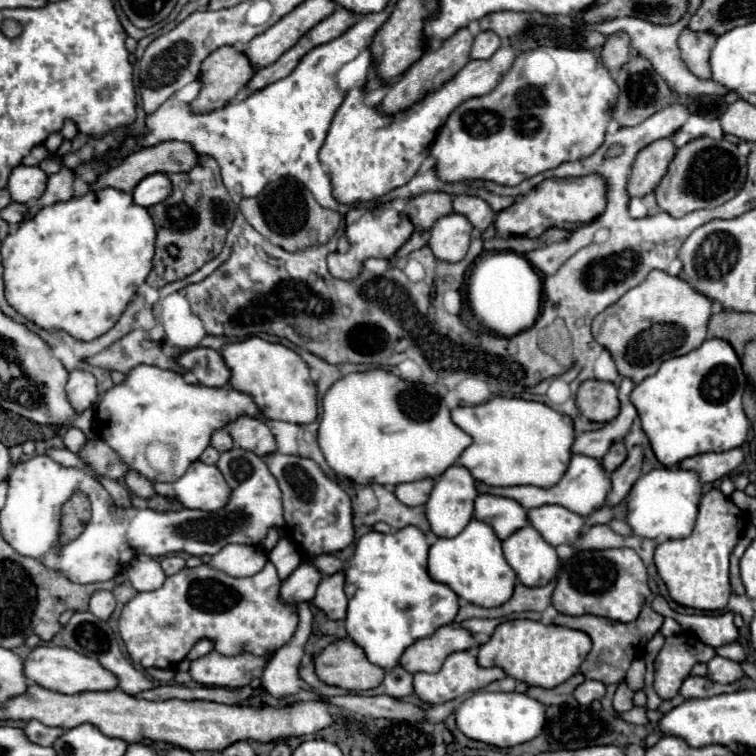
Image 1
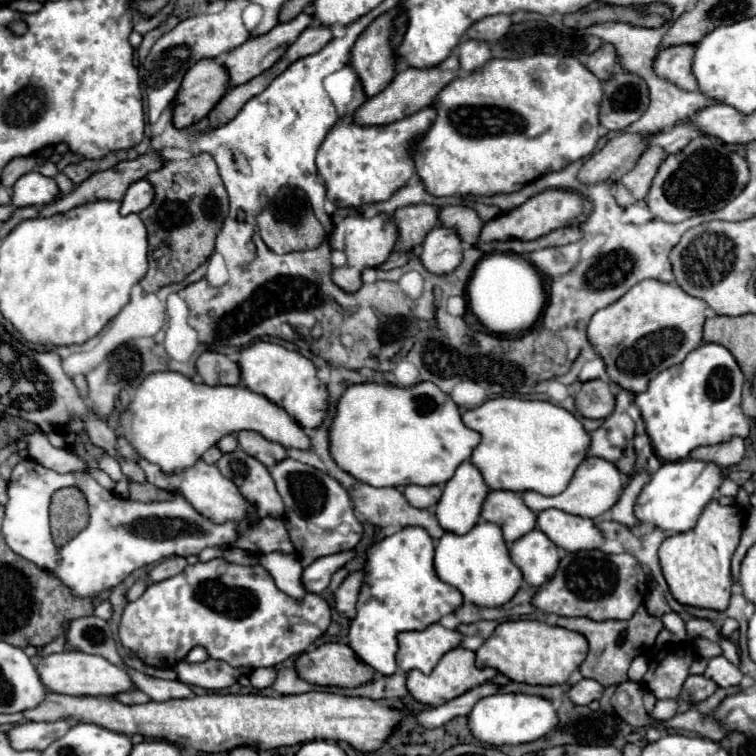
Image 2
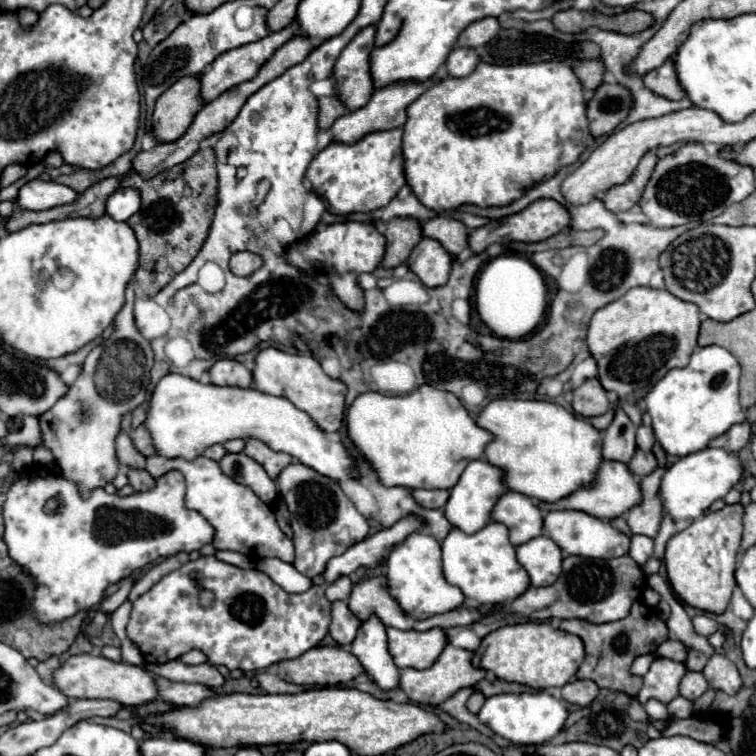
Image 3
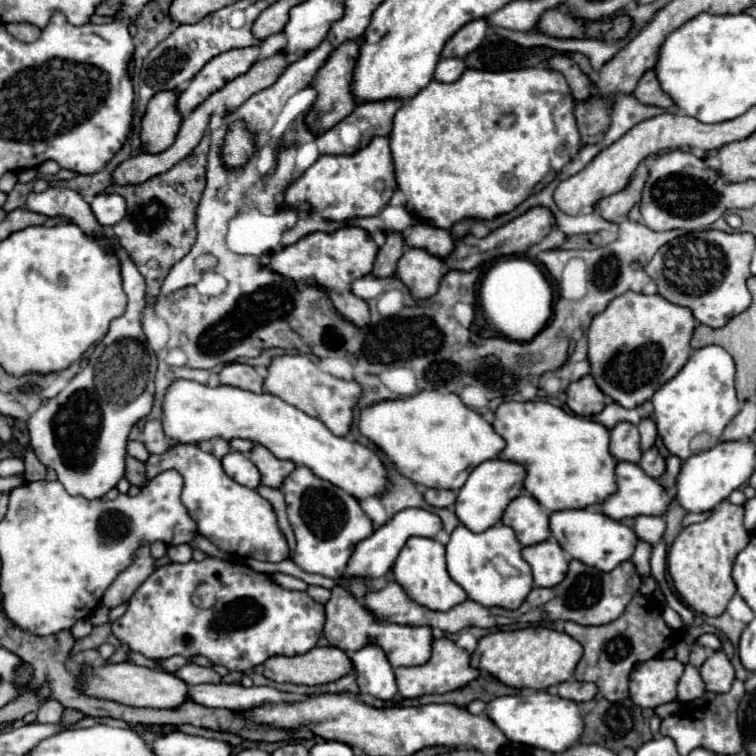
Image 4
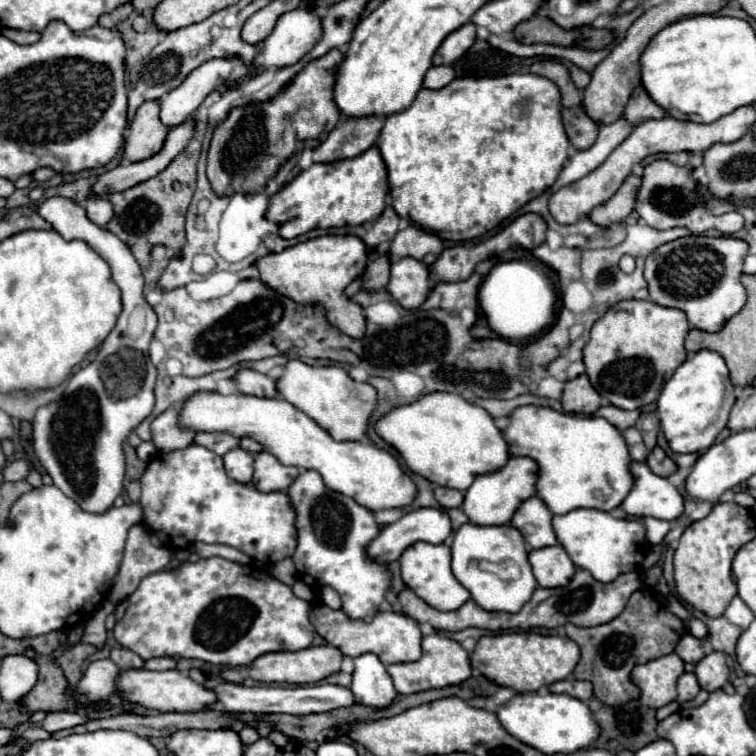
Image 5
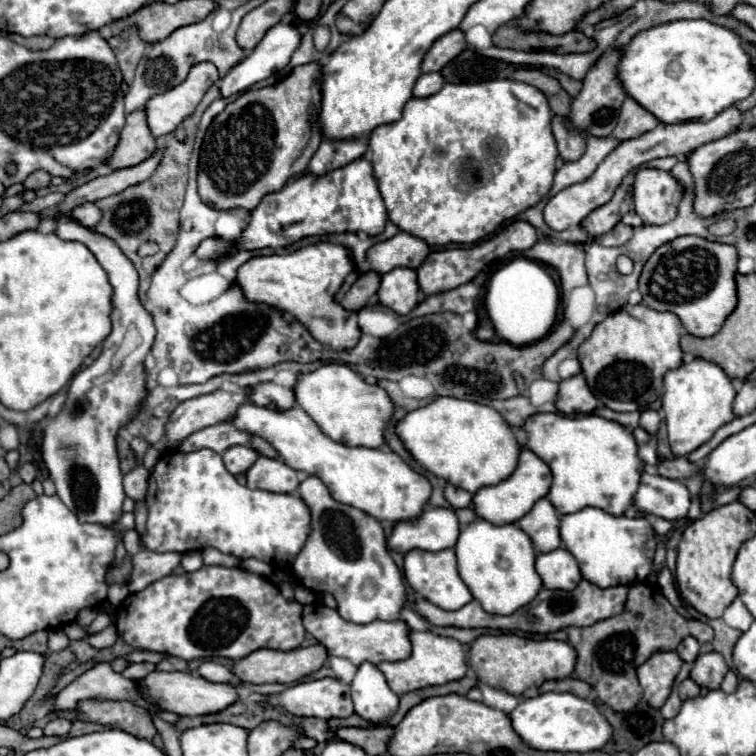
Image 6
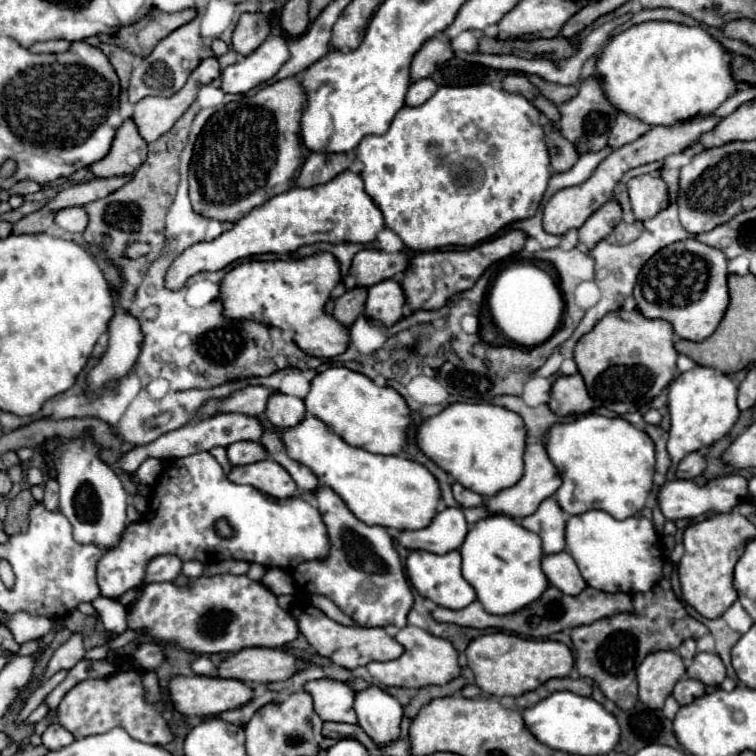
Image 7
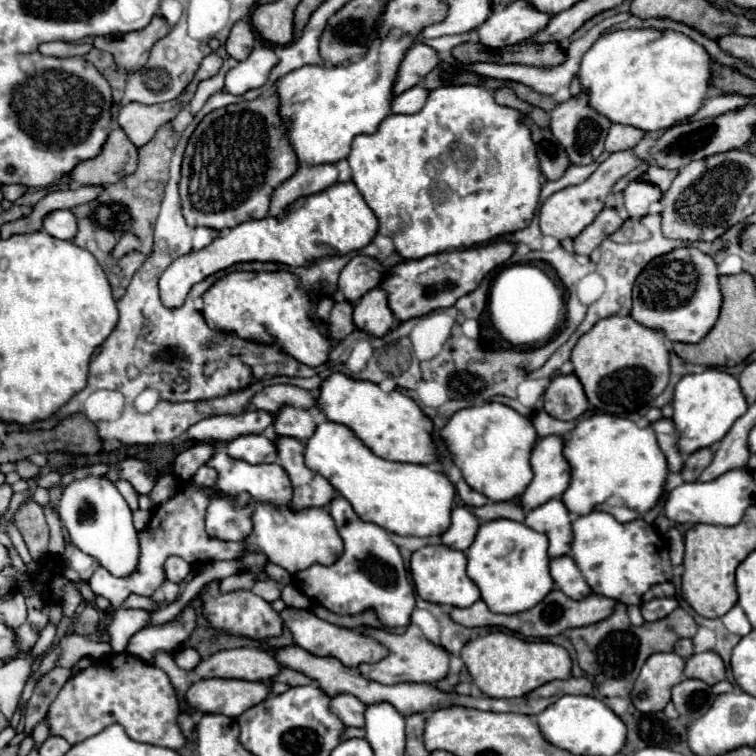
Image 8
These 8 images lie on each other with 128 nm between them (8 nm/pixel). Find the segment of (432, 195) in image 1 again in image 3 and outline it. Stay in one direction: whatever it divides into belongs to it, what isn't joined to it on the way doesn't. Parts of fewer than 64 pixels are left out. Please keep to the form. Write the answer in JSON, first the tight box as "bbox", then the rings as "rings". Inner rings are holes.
{"bbox":[382,218,422,268],"rings":[[[394,218],[386,224],[386,256],[382,266],[396,268],[398,264],[408,260],[408,254],[422,240],[420,226],[422,224],[416,222],[416,218]]]}

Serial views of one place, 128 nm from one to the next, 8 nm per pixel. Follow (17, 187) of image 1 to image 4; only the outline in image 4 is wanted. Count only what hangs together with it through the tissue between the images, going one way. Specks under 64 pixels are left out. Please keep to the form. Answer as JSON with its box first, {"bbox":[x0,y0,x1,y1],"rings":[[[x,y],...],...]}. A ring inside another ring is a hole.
{"bbox":[26,186,104,236],"rings":[[[50,186],[44,192],[30,192],[26,200],[26,208],[50,218],[62,216],[68,222],[78,224],[90,236],[104,232],[104,228],[96,222],[88,202],[84,202],[84,198],[78,192],[68,188]]]}

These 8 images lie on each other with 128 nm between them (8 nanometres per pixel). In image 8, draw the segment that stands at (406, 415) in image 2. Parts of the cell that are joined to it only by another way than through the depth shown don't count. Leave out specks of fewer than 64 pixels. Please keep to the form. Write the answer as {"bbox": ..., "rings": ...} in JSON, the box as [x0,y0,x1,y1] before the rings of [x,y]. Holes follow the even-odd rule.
{"bbox":[440,402,538,500],"rings":[[[498,402],[462,408],[440,430],[440,436],[446,442],[446,448],[452,454],[452,460],[460,468],[468,486],[484,494],[488,500],[514,500],[532,482],[530,452],[538,436],[532,422],[516,410]]]}

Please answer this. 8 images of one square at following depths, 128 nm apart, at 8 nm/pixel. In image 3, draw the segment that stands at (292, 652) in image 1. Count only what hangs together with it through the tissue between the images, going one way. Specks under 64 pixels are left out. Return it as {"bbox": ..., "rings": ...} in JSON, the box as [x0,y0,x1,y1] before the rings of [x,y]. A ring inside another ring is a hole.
{"bbox":[258,558,312,594],"rings":[[[262,558],[258,562],[258,570],[268,574],[288,594],[306,592],[312,586],[312,580],[308,576],[300,574],[292,564],[280,562],[278,558]]]}

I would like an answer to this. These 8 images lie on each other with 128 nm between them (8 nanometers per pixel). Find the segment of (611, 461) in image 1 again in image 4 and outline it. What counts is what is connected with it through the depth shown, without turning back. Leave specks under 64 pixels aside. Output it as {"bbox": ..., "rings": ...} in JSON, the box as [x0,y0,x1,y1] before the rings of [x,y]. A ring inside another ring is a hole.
{"bbox":[638,448,666,478],"rings":[[[650,448],[646,452],[642,452],[642,458],[638,462],[638,466],[650,476],[650,478],[660,478],[666,470],[666,462],[660,456],[660,452],[656,448]]]}

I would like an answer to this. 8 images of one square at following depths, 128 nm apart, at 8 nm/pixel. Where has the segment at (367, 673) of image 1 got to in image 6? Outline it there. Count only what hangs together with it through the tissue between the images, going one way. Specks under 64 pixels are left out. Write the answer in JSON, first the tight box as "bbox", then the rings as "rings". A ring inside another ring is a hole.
{"bbox":[234,644,328,684],"rings":[[[314,644],[314,646],[308,646],[308,648],[296,648],[296,650],[290,650],[290,652],[280,652],[280,650],[268,650],[268,648],[262,648],[262,650],[256,650],[252,652],[250,656],[234,662],[234,676],[240,680],[240,682],[252,682],[252,684],[268,684],[268,682],[280,682],[280,684],[292,684],[308,674],[314,674],[318,672],[324,662],[328,658],[328,650],[322,646],[322,644]]]}

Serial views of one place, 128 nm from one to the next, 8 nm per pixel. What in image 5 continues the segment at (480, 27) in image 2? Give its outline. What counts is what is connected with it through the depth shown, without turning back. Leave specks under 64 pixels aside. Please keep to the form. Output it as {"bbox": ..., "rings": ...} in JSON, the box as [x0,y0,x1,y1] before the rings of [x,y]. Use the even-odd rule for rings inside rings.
{"bbox":[434,22,476,64],"rings":[[[468,22],[462,28],[454,30],[452,34],[448,34],[444,38],[444,42],[440,44],[440,48],[434,54],[434,64],[454,64],[472,44],[476,42],[476,24]]]}

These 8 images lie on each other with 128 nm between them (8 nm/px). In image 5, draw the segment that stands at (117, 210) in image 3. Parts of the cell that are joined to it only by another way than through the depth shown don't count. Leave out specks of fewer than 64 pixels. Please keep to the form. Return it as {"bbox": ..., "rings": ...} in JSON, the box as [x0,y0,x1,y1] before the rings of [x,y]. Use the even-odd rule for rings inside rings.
{"bbox":[84,196,112,226],"rings":[[[92,196],[84,202],[84,208],[88,218],[98,226],[106,226],[112,220],[112,204],[106,198]]]}

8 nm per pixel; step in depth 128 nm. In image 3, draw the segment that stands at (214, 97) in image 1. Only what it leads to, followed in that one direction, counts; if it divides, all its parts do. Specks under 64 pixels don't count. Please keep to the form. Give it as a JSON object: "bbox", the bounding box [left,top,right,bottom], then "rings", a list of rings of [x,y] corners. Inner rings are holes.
{"bbox":[154,78,206,142],"rings":[[[180,78],[156,102],[154,136],[158,142],[178,140],[206,102],[200,98],[200,78]]]}

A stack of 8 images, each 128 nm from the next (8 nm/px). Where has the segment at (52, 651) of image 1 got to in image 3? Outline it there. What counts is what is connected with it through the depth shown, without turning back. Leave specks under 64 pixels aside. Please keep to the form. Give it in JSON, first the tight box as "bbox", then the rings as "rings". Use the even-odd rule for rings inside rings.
{"bbox":[52,654,156,706],"rings":[[[76,654],[70,656],[58,670],[52,674],[52,682],[68,698],[110,698],[124,706],[138,706],[144,702],[156,700],[154,678],[142,668],[126,662],[112,662],[104,656]]]}

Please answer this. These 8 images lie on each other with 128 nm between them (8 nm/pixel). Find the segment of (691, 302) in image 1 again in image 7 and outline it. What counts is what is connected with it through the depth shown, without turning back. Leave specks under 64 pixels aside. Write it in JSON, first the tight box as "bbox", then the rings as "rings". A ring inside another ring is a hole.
{"bbox":[574,310,676,414],"rings":[[[640,310],[606,314],[574,348],[578,372],[584,376],[592,400],[616,414],[636,412],[648,406],[676,376],[676,358],[672,324],[662,318],[644,318]]]}

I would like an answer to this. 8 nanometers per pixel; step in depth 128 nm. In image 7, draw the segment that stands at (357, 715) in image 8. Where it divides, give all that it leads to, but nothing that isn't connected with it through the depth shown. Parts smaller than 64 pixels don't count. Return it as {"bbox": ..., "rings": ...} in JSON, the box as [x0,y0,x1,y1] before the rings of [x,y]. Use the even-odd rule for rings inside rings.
{"bbox":[304,678,356,724],"rings":[[[320,678],[304,684],[304,692],[312,694],[314,710],[322,720],[356,724],[356,712],[352,708],[354,690],[340,680]]]}

